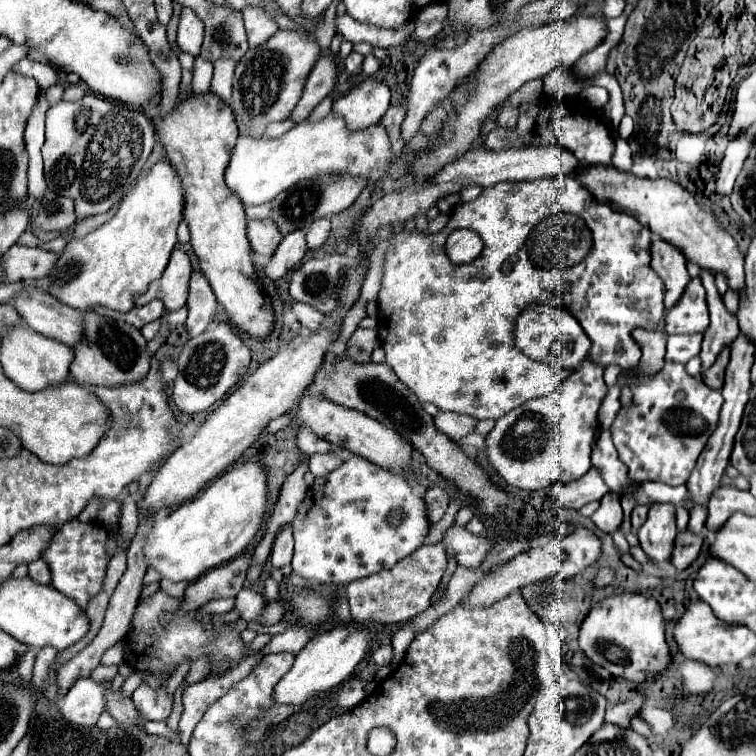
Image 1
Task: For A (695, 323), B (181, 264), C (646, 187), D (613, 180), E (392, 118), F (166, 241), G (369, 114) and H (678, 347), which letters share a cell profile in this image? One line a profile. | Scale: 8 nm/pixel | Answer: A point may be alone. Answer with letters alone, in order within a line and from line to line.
A
B
C D
E
F
G
H

